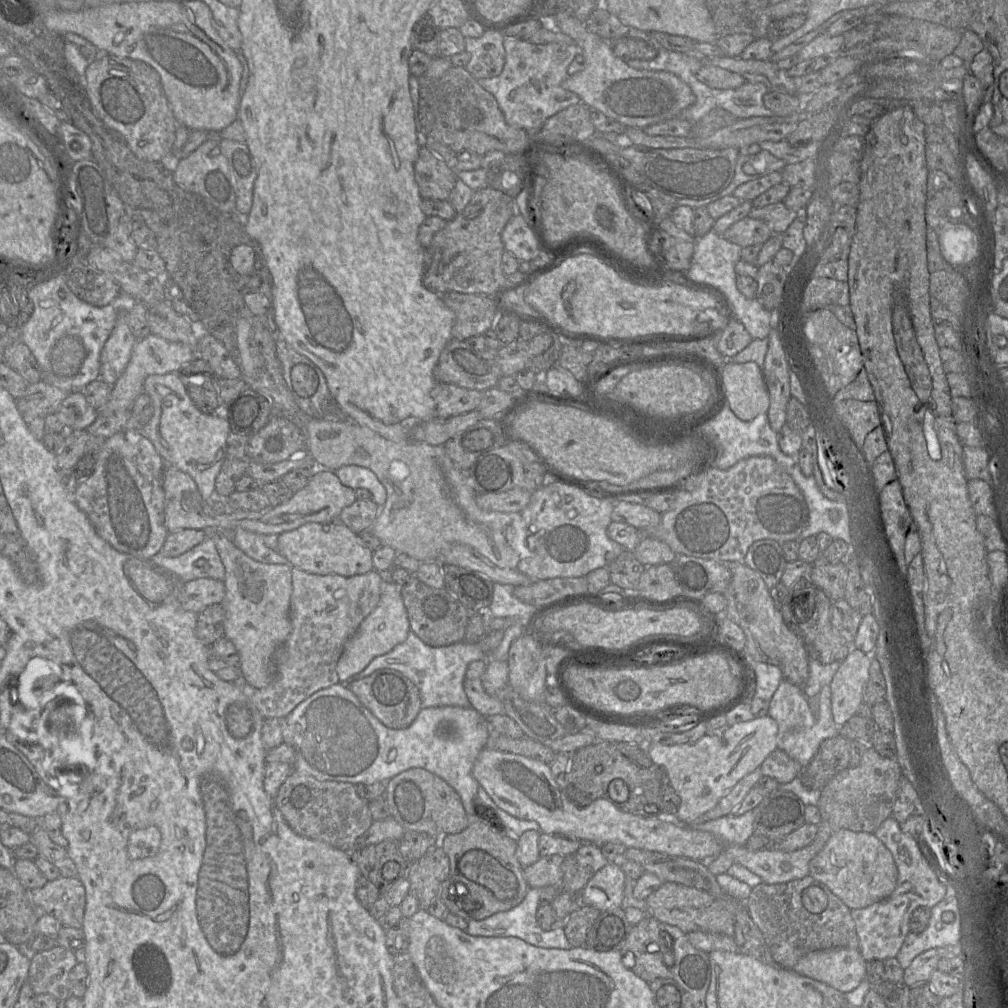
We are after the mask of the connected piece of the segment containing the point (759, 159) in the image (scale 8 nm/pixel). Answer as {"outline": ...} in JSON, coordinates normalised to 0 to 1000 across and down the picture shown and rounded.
{"outline":[[[759,149],[750,153],[734,153],[729,166],[726,181],[715,191],[714,196],[726,193],[737,182],[752,178],[769,170],[776,170],[780,161]]]}

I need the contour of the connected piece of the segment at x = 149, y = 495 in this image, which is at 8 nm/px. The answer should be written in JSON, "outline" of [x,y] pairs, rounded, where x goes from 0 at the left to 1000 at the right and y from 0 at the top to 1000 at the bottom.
{"outline":[[[140,428],[117,429],[96,448],[92,469],[70,484],[71,494],[110,543],[138,555],[150,555],[168,530],[163,521],[163,463],[163,456]]]}

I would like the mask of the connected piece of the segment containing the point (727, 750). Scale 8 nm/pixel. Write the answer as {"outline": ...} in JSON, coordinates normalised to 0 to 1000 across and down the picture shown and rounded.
{"outline":[[[764,710],[748,712],[745,715],[722,719],[716,725],[701,726],[688,737],[658,739],[641,737],[641,744],[646,754],[658,762],[662,776],[675,791],[671,811],[679,816],[687,816],[691,812],[707,803],[738,770],[753,762],[763,748],[771,743],[771,716]]]}

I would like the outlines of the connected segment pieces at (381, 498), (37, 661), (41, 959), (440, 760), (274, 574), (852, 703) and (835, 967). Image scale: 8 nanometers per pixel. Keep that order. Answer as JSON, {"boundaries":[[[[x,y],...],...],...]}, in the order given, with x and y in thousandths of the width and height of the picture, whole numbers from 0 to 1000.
{"boundaries":[[[[344,461],[330,468],[341,482],[351,486],[362,484],[368,488],[368,496],[377,504],[382,500],[384,495],[383,485],[368,466],[354,461]]],[[[35,652],[29,655],[16,674],[15,684],[18,697],[25,698],[29,695],[29,691],[35,689],[38,679],[43,680],[61,669],[62,664],[48,654]]],[[[56,938],[50,942],[29,947],[28,974],[35,987],[50,986],[63,994],[70,987],[68,965],[77,955],[74,945]]],[[[335,677],[324,683],[318,684],[305,693],[297,697],[284,711],[284,720],[281,724],[281,736],[288,739],[293,745],[293,757],[291,763],[309,769],[317,775],[346,776],[353,778],[368,778],[372,776],[383,777],[394,768],[407,762],[421,762],[426,766],[436,770],[443,776],[456,790],[459,801],[466,813],[471,813],[470,804],[474,803],[473,785],[476,780],[474,775],[468,769],[470,757],[476,746],[482,741],[486,730],[485,719],[481,710],[473,706],[469,701],[456,700],[436,700],[418,702],[412,714],[401,723],[389,723],[379,718],[353,691],[342,678]]],[[[210,526],[206,532],[210,534],[223,563],[224,587],[220,597],[223,605],[222,631],[232,639],[236,647],[237,664],[242,675],[252,683],[262,683],[273,670],[272,649],[289,627],[290,563],[287,560],[263,560],[251,556],[230,539],[232,527]]],[[[845,643],[828,668],[824,682],[824,704],[828,718],[835,721],[856,697],[862,674],[864,649]]],[[[822,940],[801,945],[786,962],[839,986],[859,969],[859,955],[851,941]]]]}

